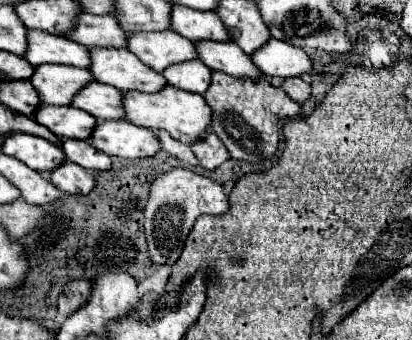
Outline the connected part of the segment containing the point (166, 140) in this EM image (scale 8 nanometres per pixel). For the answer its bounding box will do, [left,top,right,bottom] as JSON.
[156,130,198,166]

